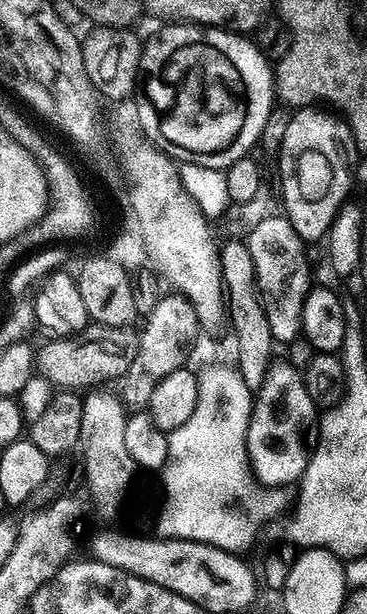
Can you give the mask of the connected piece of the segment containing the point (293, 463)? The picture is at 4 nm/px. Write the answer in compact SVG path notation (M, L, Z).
M271 358L264 379L262 379L262 385L254 392L253 409L249 415L248 437L246 438L250 467L259 484L263 487L285 488L293 486L301 480L307 469L310 452L308 443L306 447L306 433L315 428L317 420L318 405L303 383L301 370L294 367L287 358Z

